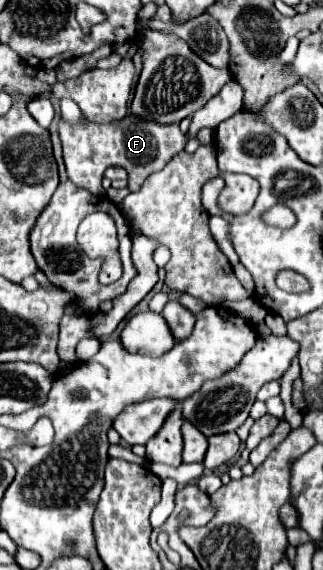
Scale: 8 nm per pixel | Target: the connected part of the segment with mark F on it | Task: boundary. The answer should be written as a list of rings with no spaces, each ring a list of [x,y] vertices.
[[[127,114],[119,122],[89,122],[85,116],[73,126],[59,120],[59,138],[63,146],[63,160],[67,166],[67,176],[77,186],[89,190],[91,194],[103,194],[103,174],[109,166],[121,166],[129,174],[129,188],[137,192],[151,172],[161,170],[175,154],[185,150],[189,136],[181,132],[179,124],[159,126],[157,122],[147,122],[135,114]]]

